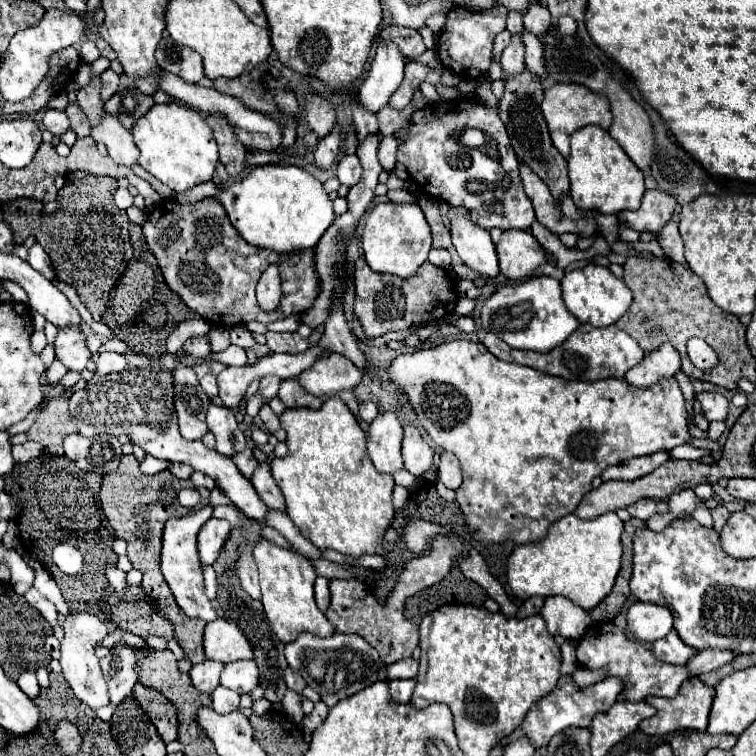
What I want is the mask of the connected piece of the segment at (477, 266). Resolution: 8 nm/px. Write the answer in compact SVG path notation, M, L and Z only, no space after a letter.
M450 208L450 220L452 220L452 242L462 262L484 278L496 278L500 274L500 268L496 246L490 234L484 228L470 222L468 212L462 208L458 210Z

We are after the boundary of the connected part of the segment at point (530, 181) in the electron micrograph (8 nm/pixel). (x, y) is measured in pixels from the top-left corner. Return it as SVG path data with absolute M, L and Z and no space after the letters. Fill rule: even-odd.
M520 164L520 174L522 174L522 186L526 190L526 196L534 204L536 220L548 228L552 234L564 234L564 232L574 232L578 236L592 236L596 232L596 220L594 218L582 218L582 220L572 220L562 214L558 202L552 198L548 186L524 164Z

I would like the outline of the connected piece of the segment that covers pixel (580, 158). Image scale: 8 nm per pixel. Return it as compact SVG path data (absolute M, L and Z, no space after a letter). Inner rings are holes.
M584 126L572 134L572 152L568 156L570 170L570 194L580 210L596 210L600 214L620 214L624 210L638 210L644 194L644 174L632 164L632 160L622 152L620 144L600 126Z

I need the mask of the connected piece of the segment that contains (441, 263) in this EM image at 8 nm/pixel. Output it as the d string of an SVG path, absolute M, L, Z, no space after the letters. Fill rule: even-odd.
M430 250L430 256L428 256L428 260L434 264L434 266L438 266L438 268L444 268L444 270L448 270L450 268L450 252L448 250Z

